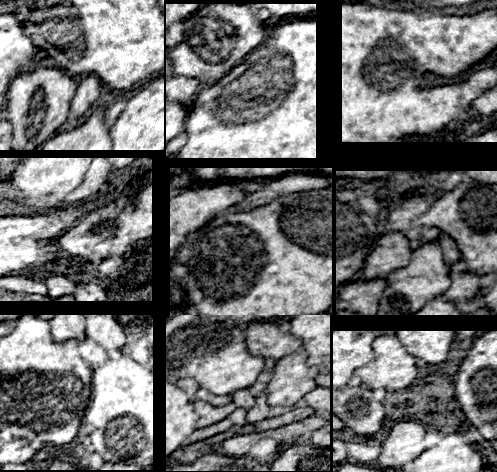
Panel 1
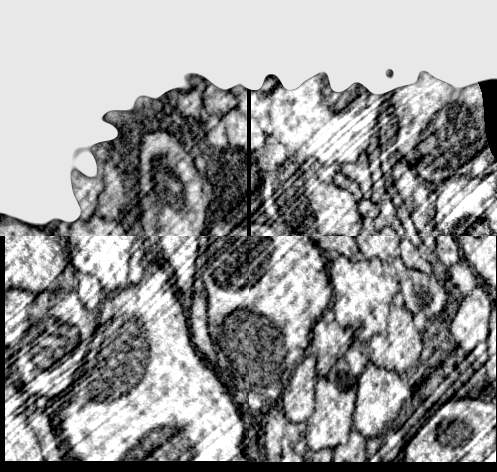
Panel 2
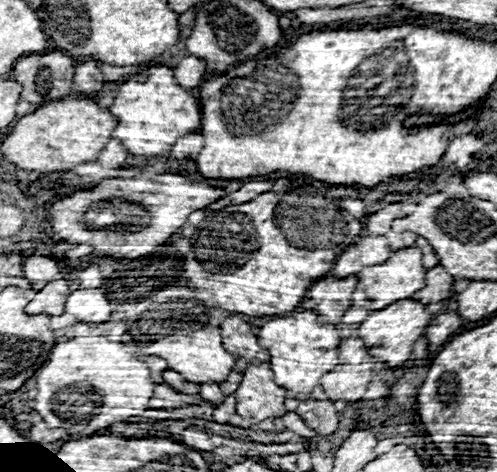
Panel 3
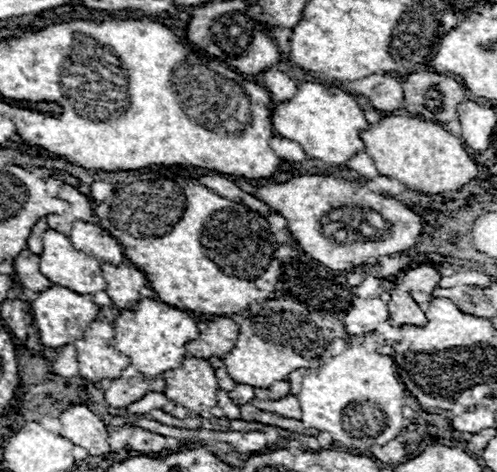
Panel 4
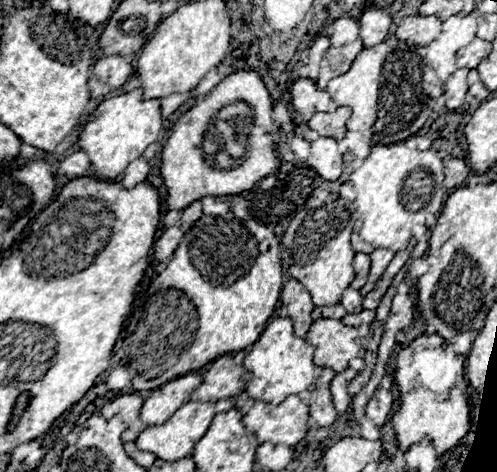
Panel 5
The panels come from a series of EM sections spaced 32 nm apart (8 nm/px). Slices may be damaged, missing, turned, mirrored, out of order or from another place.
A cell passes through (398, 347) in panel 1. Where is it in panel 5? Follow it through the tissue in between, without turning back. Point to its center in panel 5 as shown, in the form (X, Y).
(284, 424)

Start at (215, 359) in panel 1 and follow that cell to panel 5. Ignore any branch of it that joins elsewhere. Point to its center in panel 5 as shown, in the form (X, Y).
(327, 277)

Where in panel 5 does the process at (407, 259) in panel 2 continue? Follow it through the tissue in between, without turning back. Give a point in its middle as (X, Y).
(340, 391)

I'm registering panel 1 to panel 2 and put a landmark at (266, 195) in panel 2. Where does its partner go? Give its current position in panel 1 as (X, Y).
(172, 321)

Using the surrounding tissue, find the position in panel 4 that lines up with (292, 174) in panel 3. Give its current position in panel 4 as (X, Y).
(170, 164)

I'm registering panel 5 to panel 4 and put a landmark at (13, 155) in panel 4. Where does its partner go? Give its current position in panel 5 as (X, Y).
(53, 449)

